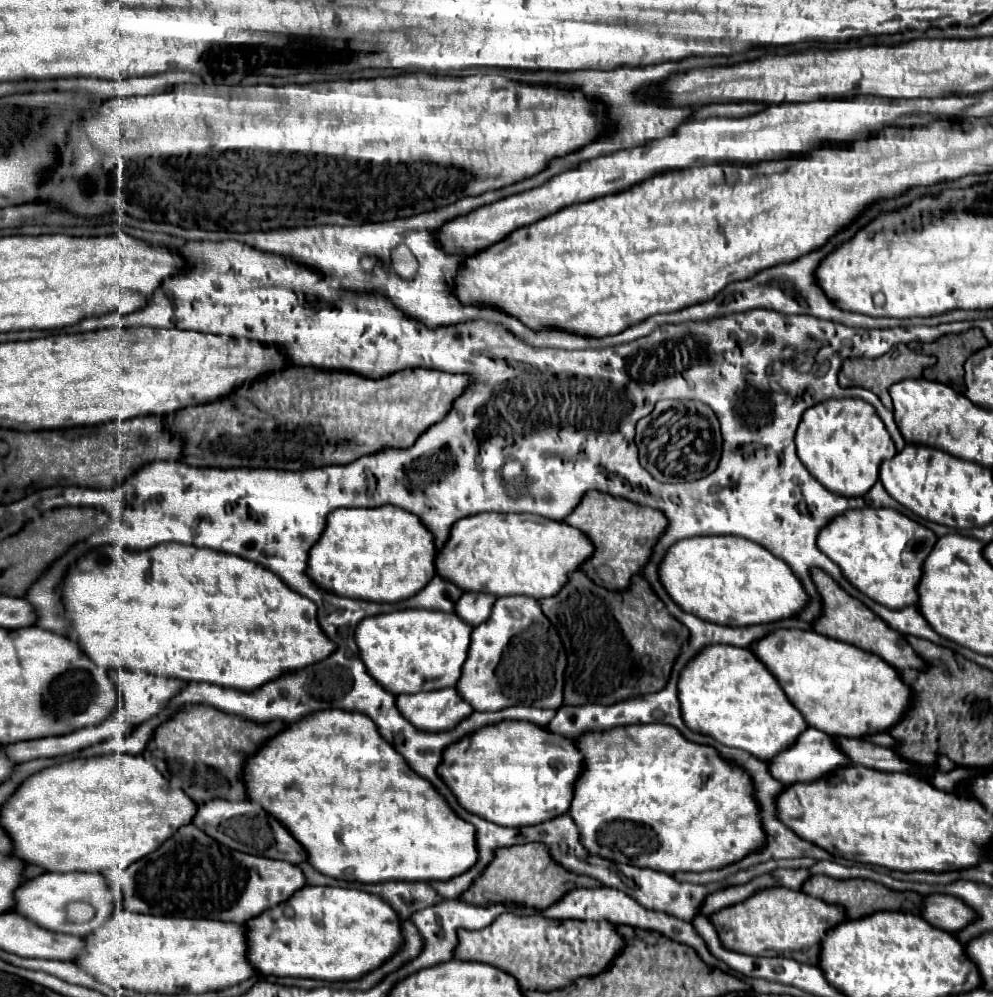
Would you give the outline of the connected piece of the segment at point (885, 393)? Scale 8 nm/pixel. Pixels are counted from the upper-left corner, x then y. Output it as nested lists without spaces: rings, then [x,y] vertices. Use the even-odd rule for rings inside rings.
[[[897,345],[893,347],[889,353],[885,353],[883,357],[877,359],[847,359],[839,371],[839,385],[841,387],[863,387],[873,391],[881,403],[891,409],[891,399],[889,399],[889,387],[897,381],[903,381],[907,377],[921,377],[923,369],[935,365],[937,359],[935,356],[921,355],[921,353],[913,353],[909,347],[905,345]]]

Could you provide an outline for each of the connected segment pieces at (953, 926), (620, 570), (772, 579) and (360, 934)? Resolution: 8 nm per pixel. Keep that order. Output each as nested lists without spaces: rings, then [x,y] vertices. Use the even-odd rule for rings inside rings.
[[[933,893],[923,897],[921,917],[937,929],[955,933],[973,921],[971,909],[957,897]]]
[[[601,491],[585,493],[581,503],[563,521],[585,533],[595,547],[593,555],[585,563],[581,563],[579,569],[593,583],[611,591],[629,587],[631,575],[639,573],[639,569],[647,563],[653,543],[665,529],[665,517],[659,511],[629,503],[625,499],[613,499],[611,495],[605,495]]]
[[[733,535],[689,537],[673,543],[659,563],[659,581],[665,587],[667,595],[673,599],[673,603],[679,605],[685,613],[731,627],[785,619],[795,615],[807,603],[807,593],[803,591],[799,579],[795,579],[793,571],[781,559],[773,557],[765,547]]]
[[[301,887],[287,901],[245,921],[247,961],[261,975],[349,981],[377,969],[401,947],[399,917],[377,895],[341,887]]]

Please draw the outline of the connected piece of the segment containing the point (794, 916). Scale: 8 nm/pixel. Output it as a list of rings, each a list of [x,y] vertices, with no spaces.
[[[777,885],[759,889],[745,901],[709,915],[709,919],[719,933],[721,945],[731,951],[763,957],[773,957],[773,953],[777,953],[787,959],[797,959],[799,963],[817,963],[825,931],[841,923],[845,917],[837,905]]]

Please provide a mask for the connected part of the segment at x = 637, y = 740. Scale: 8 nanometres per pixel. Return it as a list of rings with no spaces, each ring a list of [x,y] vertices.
[[[649,723],[649,725],[625,725],[625,727],[613,727],[607,731],[587,731],[575,739],[575,747],[583,757],[583,771],[577,777],[573,785],[573,801],[567,811],[567,815],[575,821],[577,831],[579,831],[579,841],[587,849],[589,855],[613,861],[613,863],[627,863],[635,867],[649,867],[655,871],[663,873],[677,873],[677,871],[709,871],[709,869],[719,869],[723,865],[735,863],[743,859],[745,855],[757,851],[763,847],[763,829],[761,829],[761,817],[759,817],[759,807],[753,799],[753,785],[747,777],[747,773],[737,767],[727,763],[717,755],[713,747],[707,745],[697,745],[687,741],[675,727],[665,725],[665,723]]]

